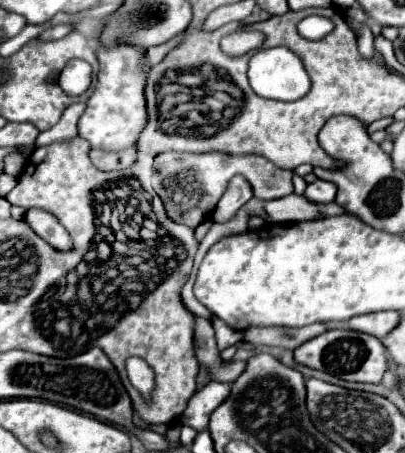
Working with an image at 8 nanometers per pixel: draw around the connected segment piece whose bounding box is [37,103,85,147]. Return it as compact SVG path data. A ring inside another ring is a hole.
M75 103L75 105L67 107L57 125L53 125L51 129L39 133L37 145L45 147L45 145L51 145L55 141L69 141L69 139L77 137L77 119L81 117L83 109L85 109L83 103Z

